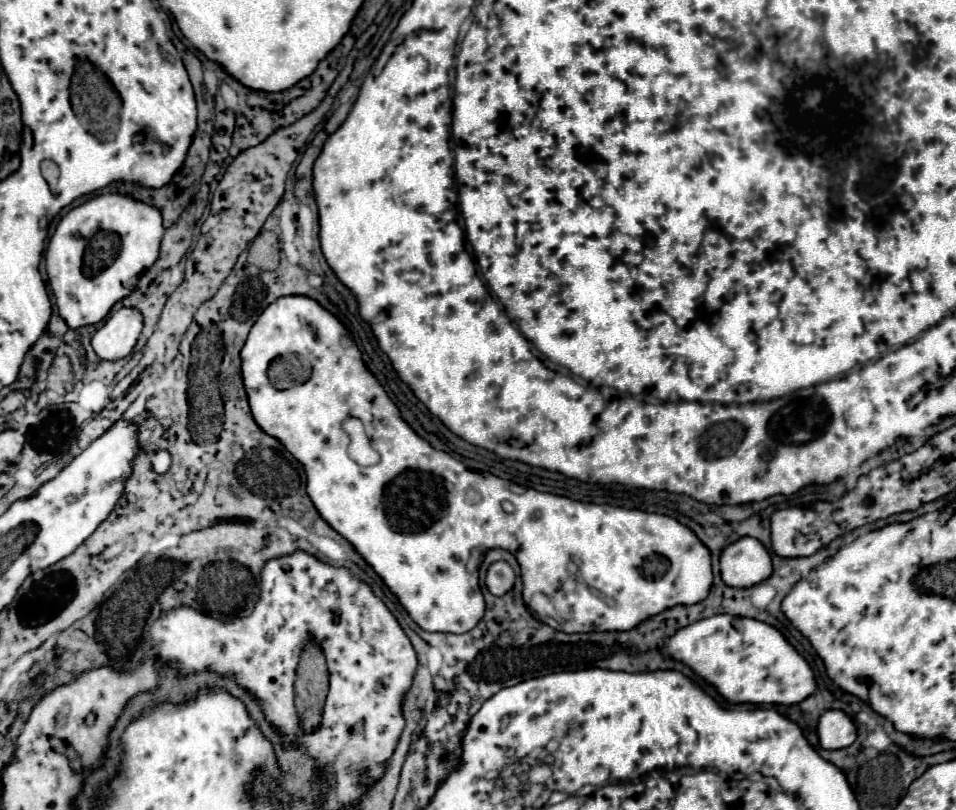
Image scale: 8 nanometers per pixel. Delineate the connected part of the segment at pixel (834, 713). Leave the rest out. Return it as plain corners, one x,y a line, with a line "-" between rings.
826,710
818,722
818,740
824,750
848,748
856,740
856,726
842,710

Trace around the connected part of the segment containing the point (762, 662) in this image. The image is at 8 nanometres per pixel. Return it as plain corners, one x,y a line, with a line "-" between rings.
716,614
694,624
688,624
668,638
664,644
664,656
676,662
684,662
692,668
702,680
716,686
716,690
730,704
798,704
816,690
814,674
808,662
784,640
784,636
770,624
752,618
736,618
730,614

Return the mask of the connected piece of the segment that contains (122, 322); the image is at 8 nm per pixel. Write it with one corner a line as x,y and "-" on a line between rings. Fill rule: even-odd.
120,308
92,336
92,348
102,360
126,358
142,332
142,314
136,308

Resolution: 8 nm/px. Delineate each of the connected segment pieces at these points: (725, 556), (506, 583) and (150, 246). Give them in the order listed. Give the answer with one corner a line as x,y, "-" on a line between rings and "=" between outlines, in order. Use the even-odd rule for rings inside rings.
744,536
728,544
720,554
720,574
732,588
750,588
772,574
772,562
760,540
=
496,562
496,564
492,564
490,570
488,570
488,576
486,576
488,590
494,596
504,596
504,592
508,592
514,586
514,580
516,580
516,574
508,566
508,562
=
102,194
72,208
46,247
46,272
62,320
70,328
98,324
156,262
162,236
160,212
130,196

